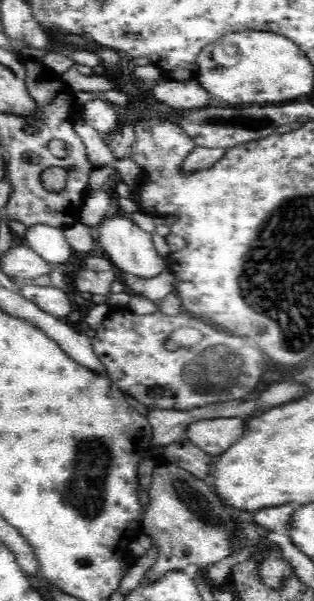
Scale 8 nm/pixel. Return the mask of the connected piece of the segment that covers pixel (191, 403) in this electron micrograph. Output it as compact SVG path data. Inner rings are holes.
M127 307L112 309L102 319L91 340L94 352L103 363L103 367L106 368L109 380L119 386L124 393L128 393L133 399L143 403L148 409L185 411L193 407L217 403L217 401L241 399L258 384L264 373L263 367L271 365L270 359L264 355L262 349L259 349L259 346L248 337L221 331L204 319L185 312L169 317L160 311L152 315L136 315ZM179 327L198 329L202 333L201 341L191 347L179 348L175 351L168 350L165 347L165 339ZM153 386L162 386L160 397L155 398L149 395L149 389Z

